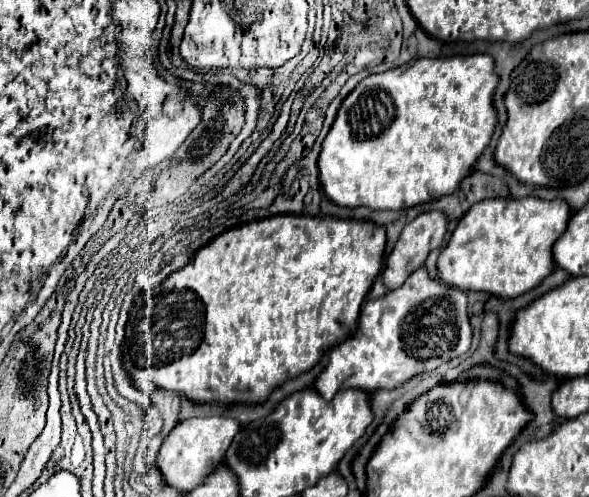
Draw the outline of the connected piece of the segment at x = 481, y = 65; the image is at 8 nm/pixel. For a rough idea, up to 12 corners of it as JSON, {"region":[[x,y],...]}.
{"region":[[489,54],[415,58],[341,102],[337,206],[455,192],[495,130]]}

